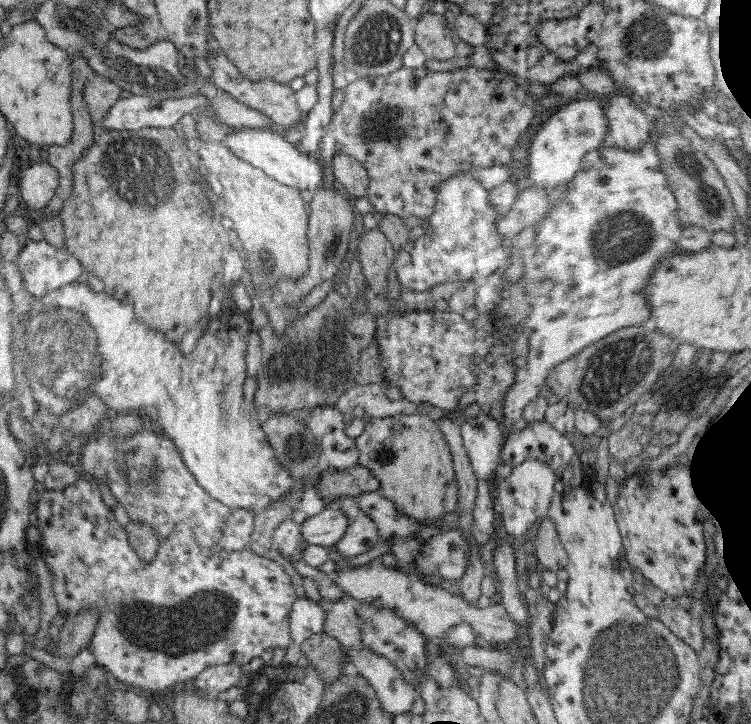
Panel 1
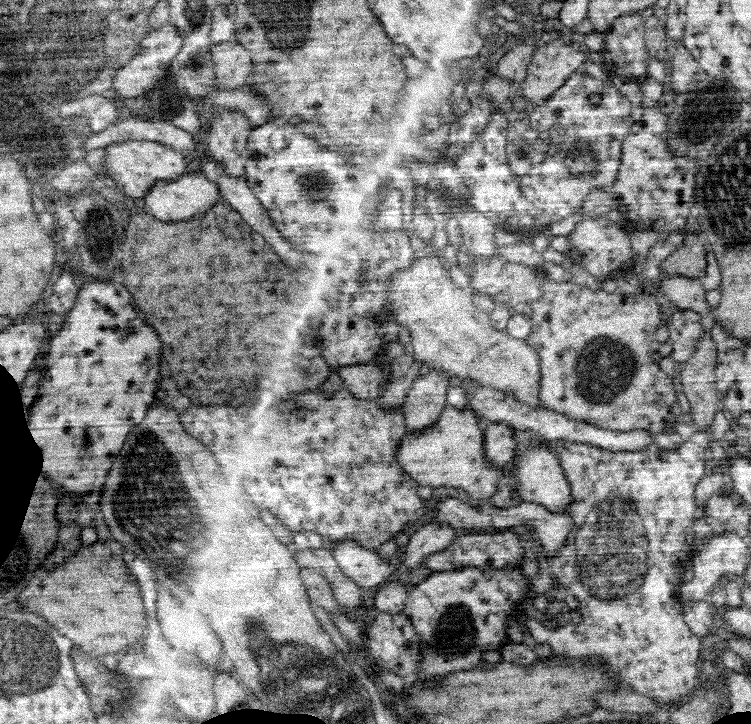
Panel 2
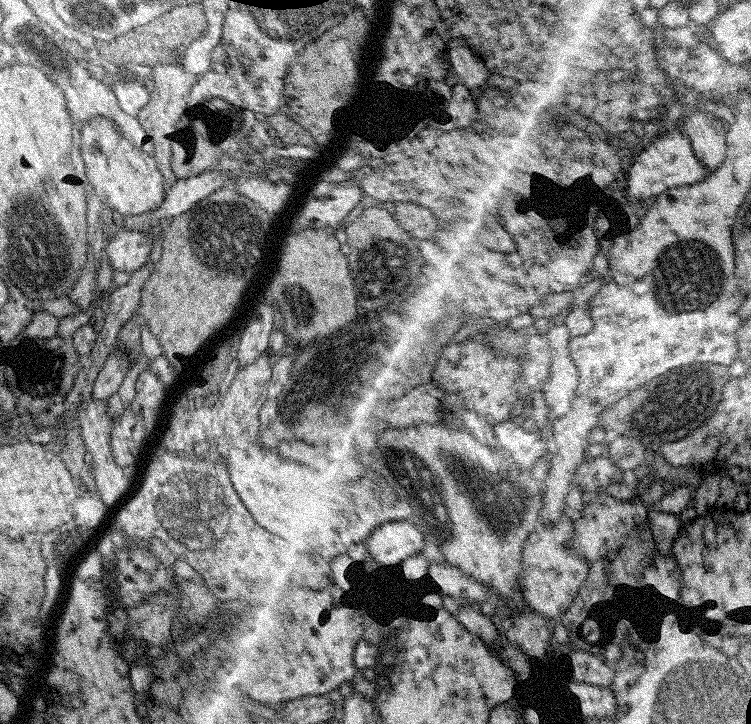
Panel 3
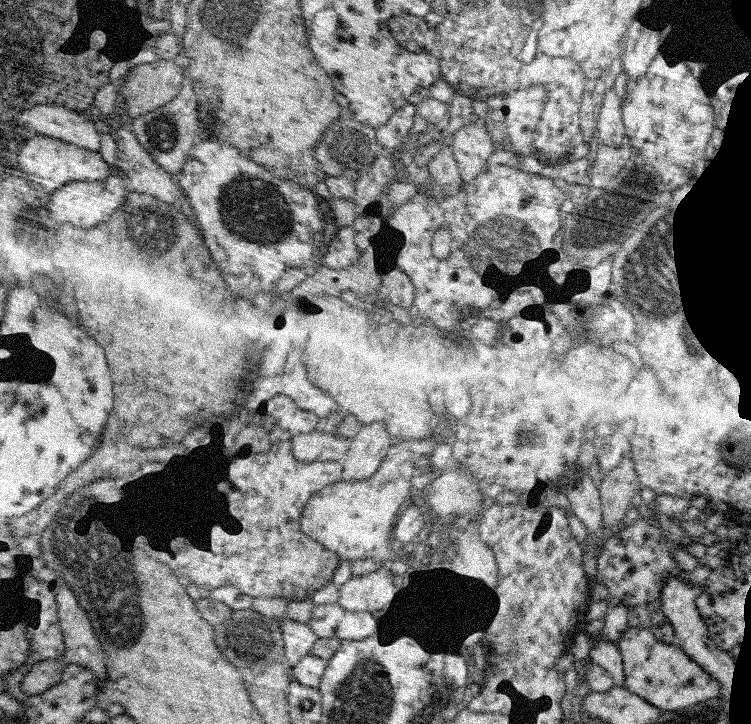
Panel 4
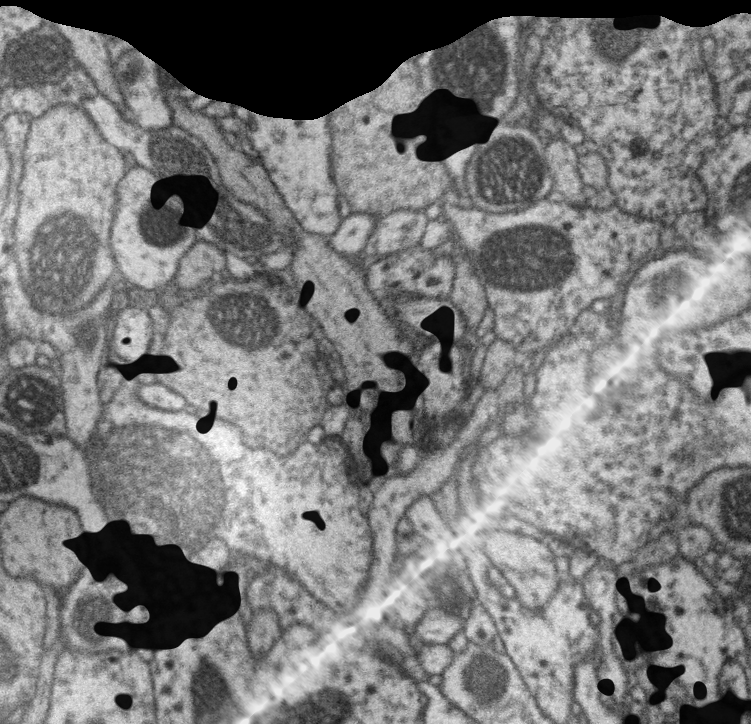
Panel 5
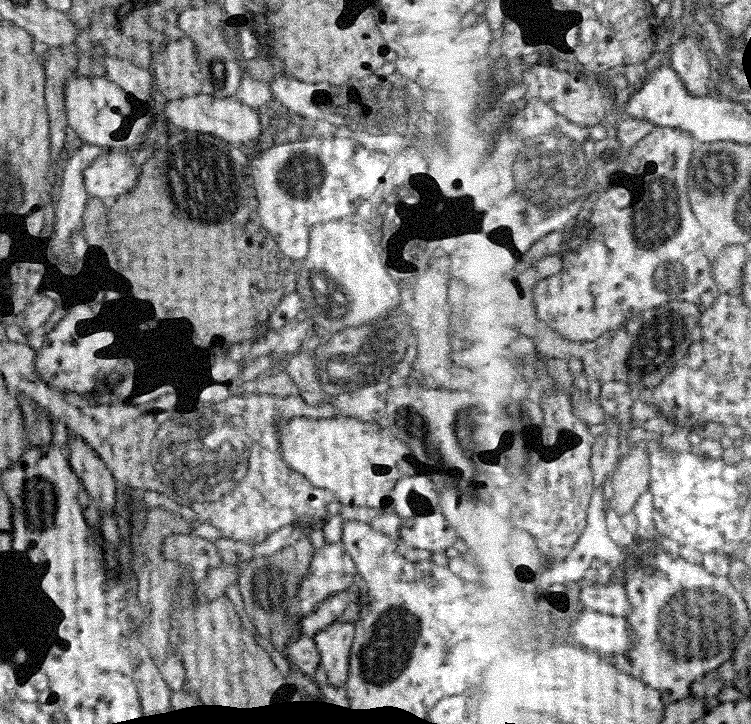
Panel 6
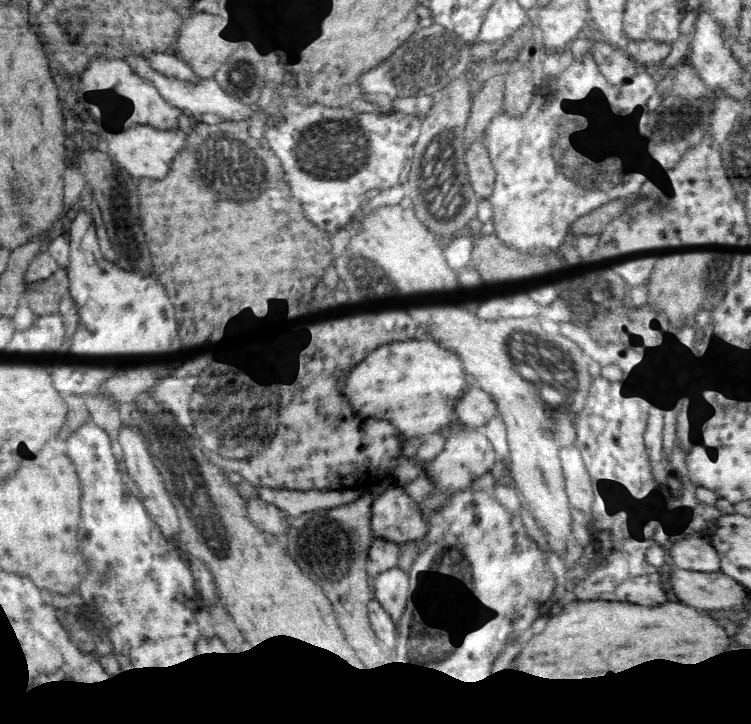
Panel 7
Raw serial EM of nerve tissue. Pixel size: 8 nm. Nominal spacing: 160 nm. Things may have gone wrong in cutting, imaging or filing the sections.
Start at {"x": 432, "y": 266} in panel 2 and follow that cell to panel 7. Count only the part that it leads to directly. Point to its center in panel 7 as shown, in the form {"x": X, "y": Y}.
{"x": 393, "y": 260}

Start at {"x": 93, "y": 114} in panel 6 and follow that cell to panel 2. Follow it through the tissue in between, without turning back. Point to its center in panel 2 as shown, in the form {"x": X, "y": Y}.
{"x": 137, "y": 166}

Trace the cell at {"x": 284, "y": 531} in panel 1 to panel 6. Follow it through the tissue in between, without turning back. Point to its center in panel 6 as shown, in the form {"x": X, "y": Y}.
{"x": 402, "y": 661}

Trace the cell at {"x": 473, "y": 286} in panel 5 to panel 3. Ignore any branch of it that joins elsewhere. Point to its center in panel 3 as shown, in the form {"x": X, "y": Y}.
{"x": 417, "y": 220}

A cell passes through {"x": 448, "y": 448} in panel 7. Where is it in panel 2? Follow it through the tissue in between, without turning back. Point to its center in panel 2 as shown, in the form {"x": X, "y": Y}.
{"x": 425, "y": 541}

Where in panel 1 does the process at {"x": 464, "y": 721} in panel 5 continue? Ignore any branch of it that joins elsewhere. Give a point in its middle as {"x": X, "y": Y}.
{"x": 307, "y": 616}

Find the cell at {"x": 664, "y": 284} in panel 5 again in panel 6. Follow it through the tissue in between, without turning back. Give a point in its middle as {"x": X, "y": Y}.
{"x": 664, "y": 100}

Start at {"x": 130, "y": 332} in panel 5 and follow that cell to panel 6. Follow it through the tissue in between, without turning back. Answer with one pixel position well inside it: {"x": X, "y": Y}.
{"x": 115, "y": 173}

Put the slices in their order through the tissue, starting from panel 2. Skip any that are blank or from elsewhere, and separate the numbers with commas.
2, 4, 7, 6, 3, 1, 5

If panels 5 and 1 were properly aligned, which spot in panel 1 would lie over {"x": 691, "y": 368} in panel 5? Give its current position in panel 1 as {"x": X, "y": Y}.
{"x": 578, "y": 253}

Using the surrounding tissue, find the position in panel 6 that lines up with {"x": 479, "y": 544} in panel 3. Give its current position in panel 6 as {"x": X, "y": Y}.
{"x": 488, "y": 505}

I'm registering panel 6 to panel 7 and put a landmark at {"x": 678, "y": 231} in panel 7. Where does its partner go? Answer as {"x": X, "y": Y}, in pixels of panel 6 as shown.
{"x": 624, "y": 254}

